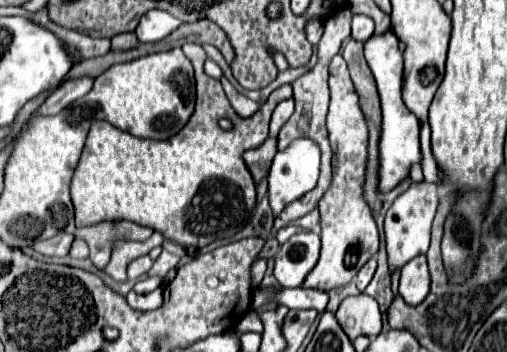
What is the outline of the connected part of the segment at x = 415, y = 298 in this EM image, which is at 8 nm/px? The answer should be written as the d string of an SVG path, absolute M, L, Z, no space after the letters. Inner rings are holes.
M419 255L411 259L401 269L401 281L399 281L399 295L407 305L419 305L429 295L429 269L425 255Z

